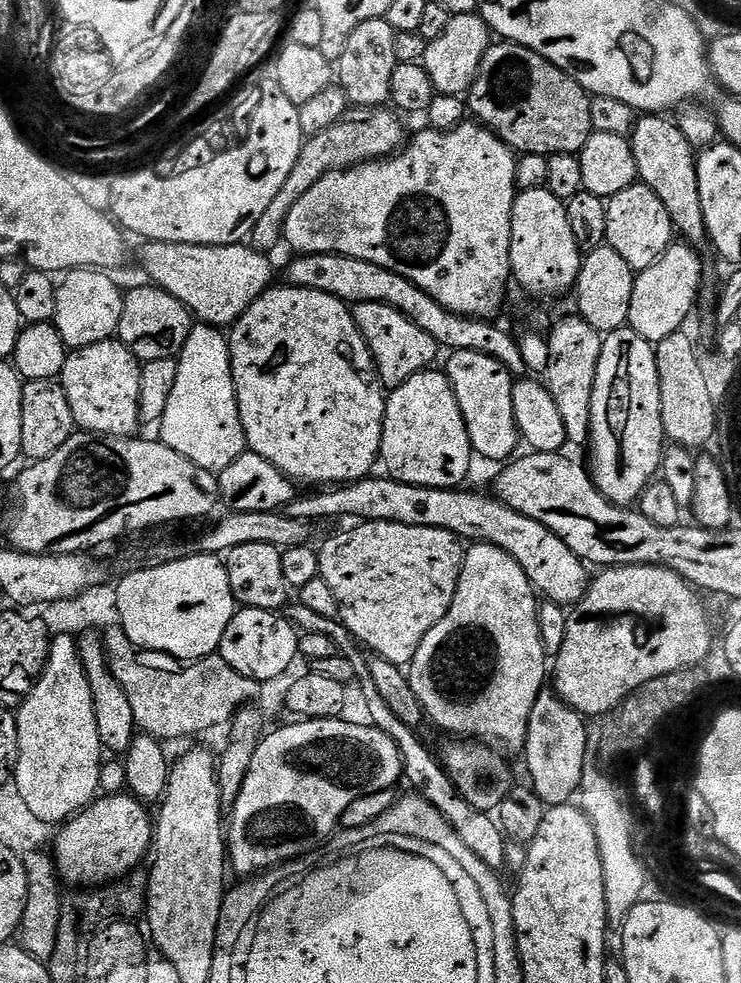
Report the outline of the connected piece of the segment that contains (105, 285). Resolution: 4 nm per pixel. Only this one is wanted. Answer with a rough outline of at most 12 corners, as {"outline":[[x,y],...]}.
{"outline":[[104,270],[59,281],[54,323],[68,349],[119,333],[124,292]]}

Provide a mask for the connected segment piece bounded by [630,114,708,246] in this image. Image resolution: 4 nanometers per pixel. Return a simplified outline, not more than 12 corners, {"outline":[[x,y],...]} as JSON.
{"outline":[[644,114],[630,133],[639,183],[673,229],[708,240],[697,149],[675,119]]}

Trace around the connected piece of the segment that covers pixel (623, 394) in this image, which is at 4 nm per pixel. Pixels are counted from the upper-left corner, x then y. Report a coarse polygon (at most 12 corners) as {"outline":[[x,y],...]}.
{"outline":[[604,336],[590,406],[592,481],[679,528],[655,347]]}

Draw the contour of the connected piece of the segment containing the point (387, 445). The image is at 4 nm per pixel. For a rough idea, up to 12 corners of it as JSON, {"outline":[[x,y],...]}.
{"outline":[[447,375],[387,393],[391,479],[455,488],[474,453]]}

